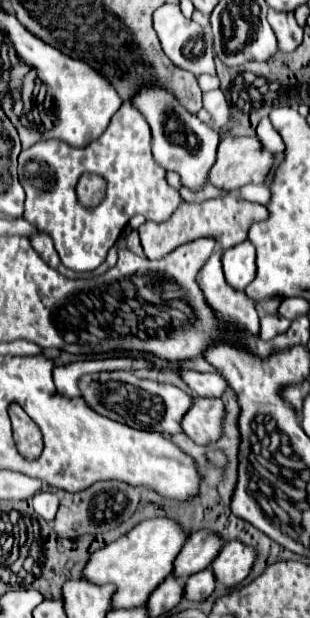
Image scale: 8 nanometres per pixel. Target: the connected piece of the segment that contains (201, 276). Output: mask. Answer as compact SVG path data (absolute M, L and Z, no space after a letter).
M216 245L216 251L198 273L198 285L204 291L208 305L216 311L216 317L220 321L234 323L256 335L258 313L254 299L250 299L244 291L238 291L226 283L222 273L222 263L214 263L214 259L220 261L220 257L222 257L222 249Z

